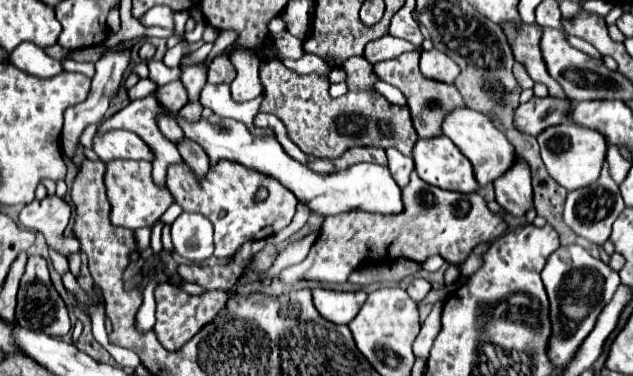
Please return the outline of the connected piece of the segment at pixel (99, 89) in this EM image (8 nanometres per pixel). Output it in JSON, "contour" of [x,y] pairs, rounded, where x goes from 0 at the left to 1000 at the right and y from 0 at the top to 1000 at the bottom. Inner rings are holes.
{"contour":[[[204,130],[201,136],[185,136],[185,141],[169,141],[169,146],[163,146],[163,157],[153,162],[153,194],[147,205],[141,258],[131,274],[125,274],[118,285],[109,285],[103,295],[103,332],[100,332],[100,348],[96,348],[96,402],[100,402],[100,412],[115,418],[118,396],[125,391],[125,359],[128,359],[128,348],[137,332],[144,332],[144,327],[156,332],[166,316],[166,295],[172,285],[172,269],[188,242],[201,178],[204,178]]]}

